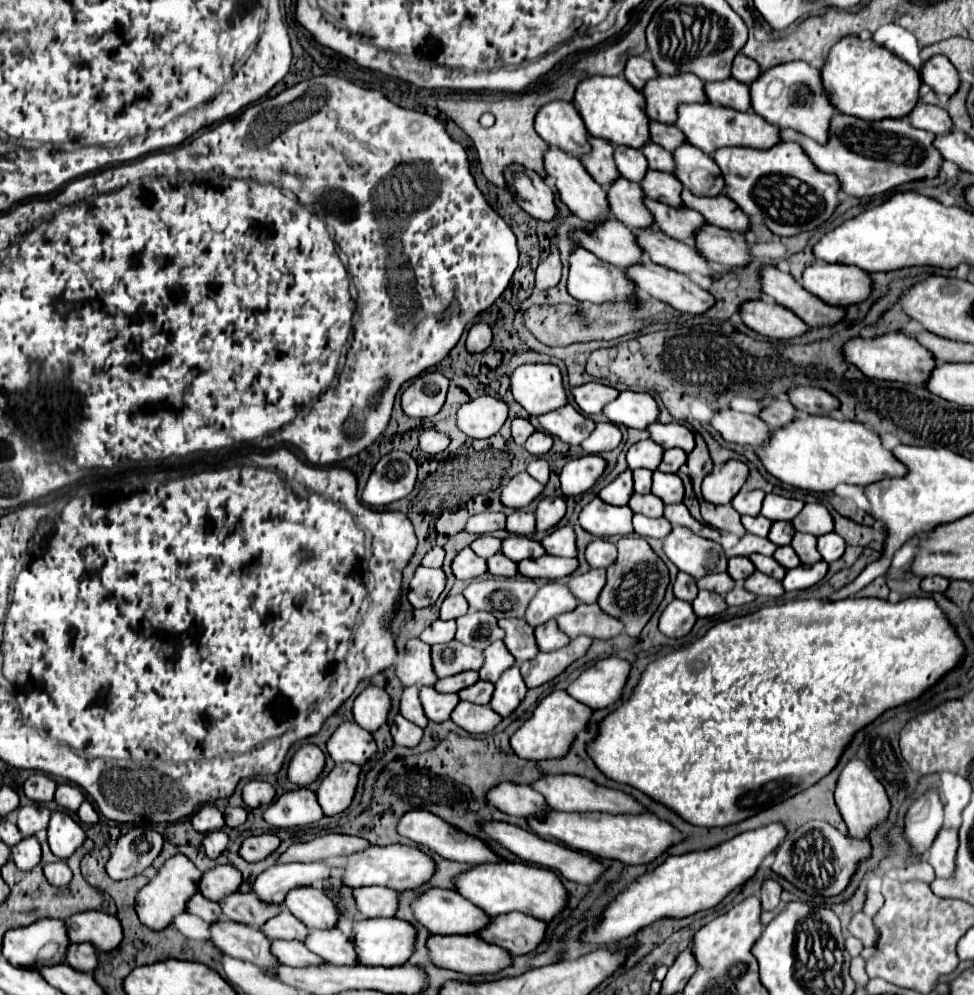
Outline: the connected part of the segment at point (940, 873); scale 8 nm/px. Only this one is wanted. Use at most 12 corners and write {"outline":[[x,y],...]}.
{"outline":[[941,829],[929,849],[937,877],[953,877],[957,833]]}

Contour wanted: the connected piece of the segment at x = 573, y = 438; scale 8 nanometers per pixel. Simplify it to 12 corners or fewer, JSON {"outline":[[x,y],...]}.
{"outline":[[573,405],[541,415],[545,433],[581,445],[595,429]]}

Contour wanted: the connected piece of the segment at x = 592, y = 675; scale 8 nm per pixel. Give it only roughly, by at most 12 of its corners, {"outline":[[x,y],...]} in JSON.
{"outline":[[607,657],[585,669],[567,693],[591,709],[621,699],[629,661]]}

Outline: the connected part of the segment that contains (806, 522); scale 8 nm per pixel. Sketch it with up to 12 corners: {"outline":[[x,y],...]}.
{"outline":[[807,503],[793,519],[795,531],[821,537],[833,517],[821,503]]}

